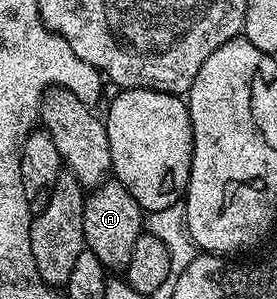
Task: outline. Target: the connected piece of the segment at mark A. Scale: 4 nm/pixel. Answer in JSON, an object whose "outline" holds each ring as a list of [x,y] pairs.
{"outline":[[[108,179],[86,197],[84,235],[86,248],[91,249],[108,271],[124,271],[132,259],[132,247],[144,232],[144,211],[132,195],[116,179]]]}

